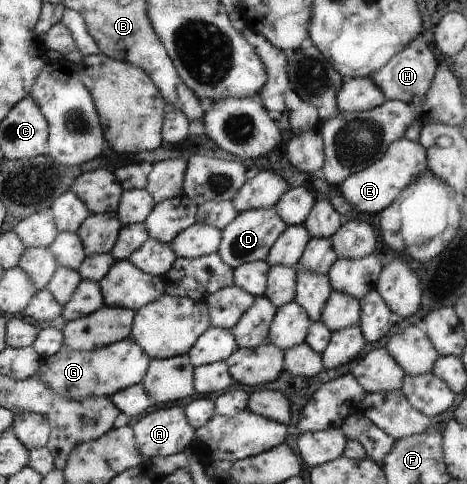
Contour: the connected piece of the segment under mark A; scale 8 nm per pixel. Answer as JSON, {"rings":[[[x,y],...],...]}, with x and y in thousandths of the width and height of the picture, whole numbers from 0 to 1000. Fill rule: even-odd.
{"rings":[[[392,839],[345,843],[285,880],[315,955],[338,942],[390,936],[420,907],[424,888],[409,876],[396,847]]]}

